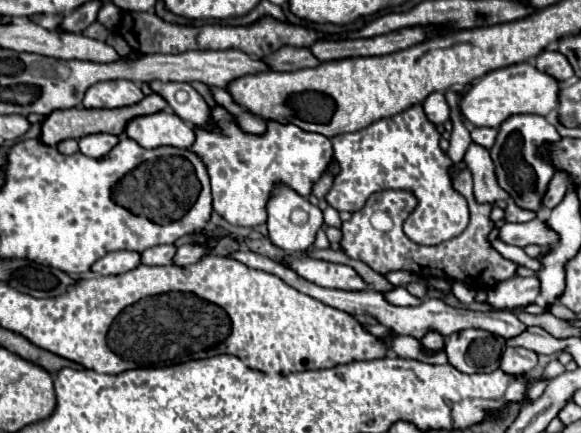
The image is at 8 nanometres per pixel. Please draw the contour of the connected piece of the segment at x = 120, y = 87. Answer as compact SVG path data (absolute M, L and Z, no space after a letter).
M108 80L90 86L84 94L84 108L122 108L144 98L142 90L130 80Z

